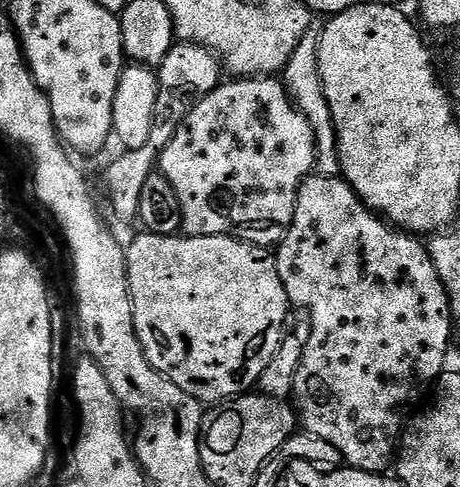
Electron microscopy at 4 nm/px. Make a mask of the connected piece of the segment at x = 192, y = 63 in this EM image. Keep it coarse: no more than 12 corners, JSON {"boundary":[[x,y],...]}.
{"boundary":[[177,43],[158,67],[161,120],[146,147],[109,167],[118,216],[139,218],[177,123],[221,85],[222,62],[201,45]]}

